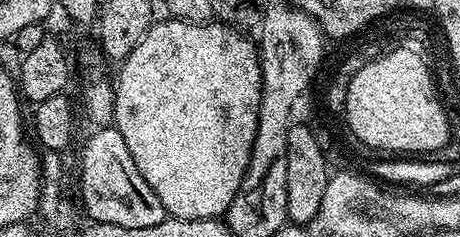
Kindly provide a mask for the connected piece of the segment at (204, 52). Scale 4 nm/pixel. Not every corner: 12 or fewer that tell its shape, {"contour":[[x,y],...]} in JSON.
{"contour":[[165,17],[112,126],[166,216],[224,216],[261,100],[236,26]]}

